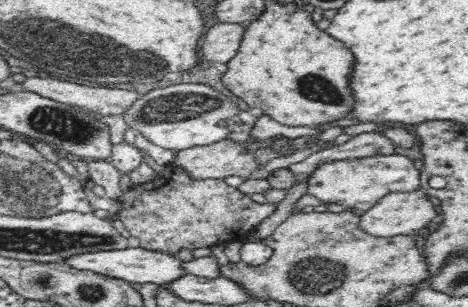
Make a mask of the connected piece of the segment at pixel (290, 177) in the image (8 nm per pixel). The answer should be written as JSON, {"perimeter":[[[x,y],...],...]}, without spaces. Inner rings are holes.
{"perimeter":[[[394,153],[342,160],[324,160],[324,162],[318,162],[316,168],[308,172],[304,178],[299,178],[299,173],[294,169],[278,168],[270,172],[266,179],[271,188],[284,190],[284,192],[304,185],[306,187],[304,194],[310,194],[320,202],[338,204],[338,206],[344,206],[346,210],[361,214],[372,208],[373,204],[386,195],[420,190],[420,175],[421,172],[413,165],[413,159]]]}

